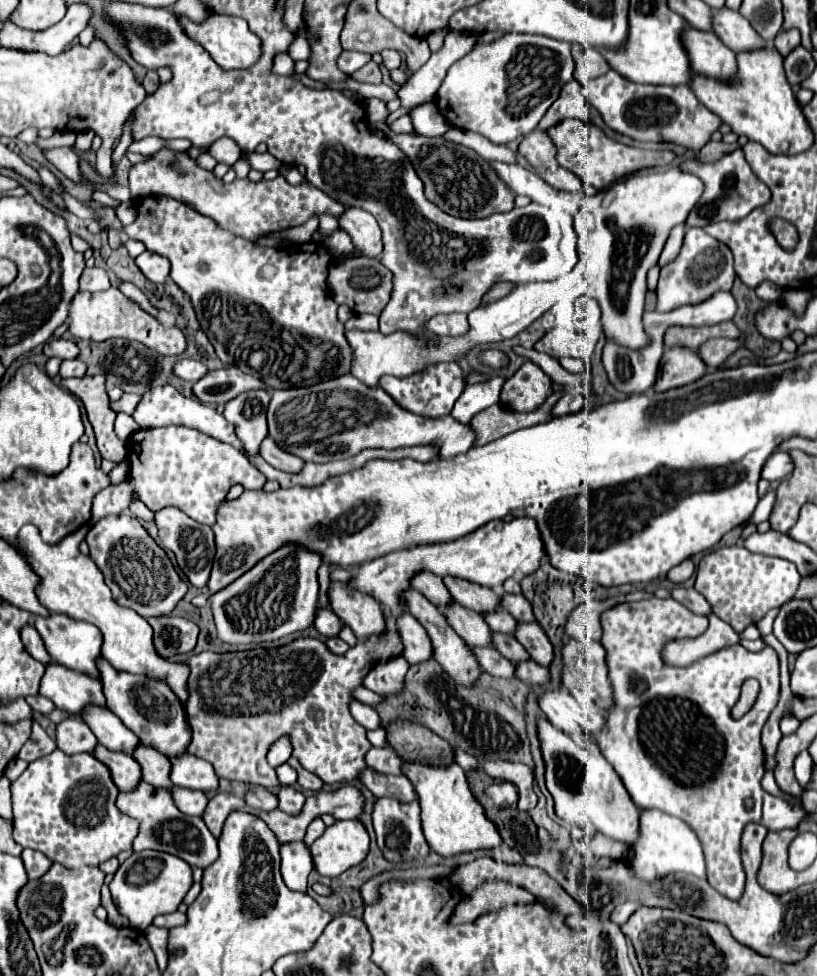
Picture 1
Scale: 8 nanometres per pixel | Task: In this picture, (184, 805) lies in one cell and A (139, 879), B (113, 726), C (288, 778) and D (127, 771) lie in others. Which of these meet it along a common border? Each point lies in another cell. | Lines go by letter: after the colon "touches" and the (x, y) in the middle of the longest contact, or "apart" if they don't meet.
A: apart
B: apart
C: apart
D: apart

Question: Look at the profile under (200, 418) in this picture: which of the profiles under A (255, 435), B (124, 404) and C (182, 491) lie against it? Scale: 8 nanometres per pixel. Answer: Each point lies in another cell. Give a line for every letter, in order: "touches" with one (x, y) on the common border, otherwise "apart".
A: touches (234, 431)
B: touches (137, 405)
C: touches (197, 430)

